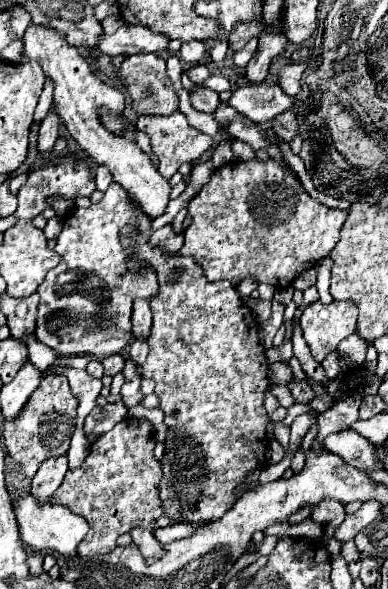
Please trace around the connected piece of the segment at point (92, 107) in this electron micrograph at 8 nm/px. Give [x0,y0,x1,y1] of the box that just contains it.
[23,24,171,218]

